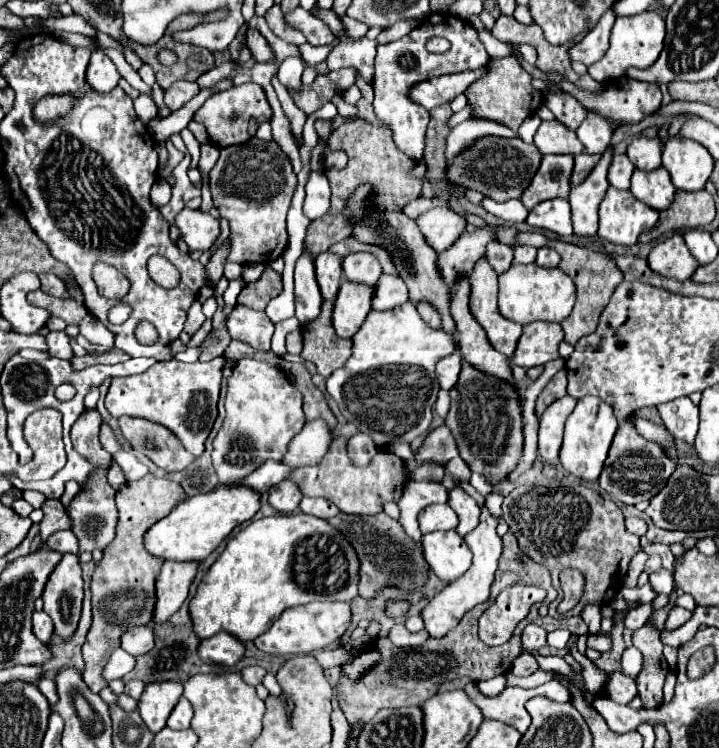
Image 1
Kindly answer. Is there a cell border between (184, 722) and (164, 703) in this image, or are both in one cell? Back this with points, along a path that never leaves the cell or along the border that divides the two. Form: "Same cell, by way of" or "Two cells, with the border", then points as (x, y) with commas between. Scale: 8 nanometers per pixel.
Two cells, with the border (166, 726), (170, 713), (172, 713), (174, 707), (178, 704), (180, 697), (183, 696)

